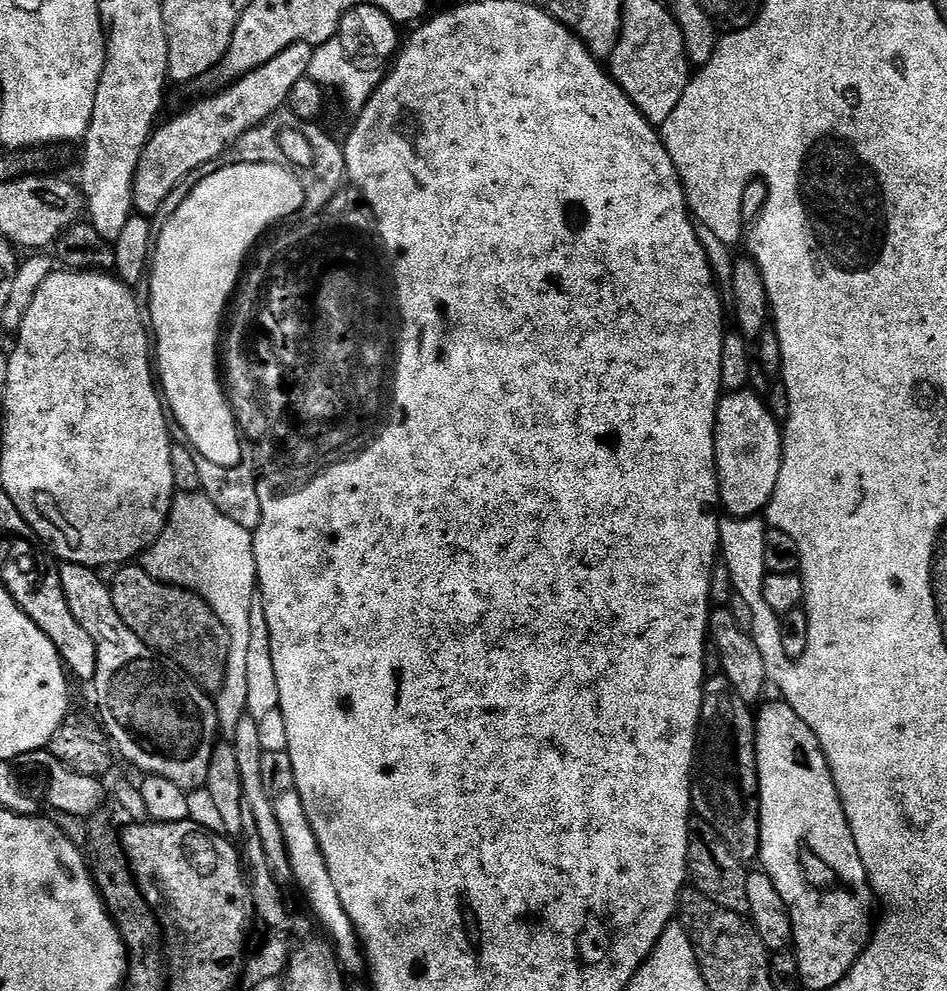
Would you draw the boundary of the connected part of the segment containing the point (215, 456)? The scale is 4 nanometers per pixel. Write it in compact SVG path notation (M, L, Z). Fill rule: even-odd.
M255 160L231 163L225 168L224 165L217 167L214 174L198 181L194 190L190 190L178 206L178 210L172 212L165 224L159 225L150 257L148 304L146 300L146 312L154 333L154 364L158 369L158 384L167 411L175 427L177 424L184 431L190 455L200 456L212 466L226 470L240 468L236 462L238 432L240 436L244 434L238 422L238 414L234 422L232 408L224 406L214 378L214 332L220 304L223 304L224 296L228 296L228 288L232 287L232 281L236 279L240 257L244 255L244 248L252 243L252 236L260 236L260 228L264 228L268 220L276 220L276 216L284 216L284 212L292 212L292 208L304 204L304 188L300 185L299 175L291 167L280 162L262 164Z

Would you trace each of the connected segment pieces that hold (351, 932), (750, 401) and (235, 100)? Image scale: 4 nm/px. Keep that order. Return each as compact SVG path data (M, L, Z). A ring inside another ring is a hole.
M295 790L275 797L274 806L278 823L282 829L286 850L288 852L290 866L293 872L293 883L299 884L303 896L306 898L317 925L326 930L325 935L331 940L336 957L345 973L354 974L365 969L366 958L360 943L359 936L342 906L338 892L334 889L334 880L330 872L326 870L326 862L322 857L321 848L318 846L317 836L310 826L306 816L305 807L302 806L301 796Z
M747 388L727 392L716 406L715 460L723 511L733 518L759 515L772 499L784 457L783 429L765 402Z
M306 42L286 46L280 54L241 80L217 91L220 92L217 96L198 101L193 108L178 113L173 120L165 119L153 131L148 145L142 150L142 158L133 180L133 209L141 216L155 217L158 206L166 202L166 194L170 194L170 190L174 190L174 186L178 186L178 182L190 174L190 170L198 170L198 166L206 166L206 162L211 160L219 161L220 155L228 147L229 151L258 125L283 109L294 84L308 76L312 50L313 45Z

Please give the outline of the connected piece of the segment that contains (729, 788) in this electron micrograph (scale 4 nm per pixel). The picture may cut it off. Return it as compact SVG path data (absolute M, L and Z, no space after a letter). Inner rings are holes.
M717 674L716 677L709 679L704 686L704 711L703 715L706 719L701 723L698 733L698 744L703 751L698 756L698 771L694 776L694 787L692 789L692 798L694 801L695 811L698 813L699 819L708 820L720 832L720 837L726 841L728 847L740 857L741 861L749 862L755 861L760 855L760 775L758 774L758 766L756 765L756 722L754 719L754 712L751 712L749 701L737 696L732 689L732 683L729 682L727 676Z

